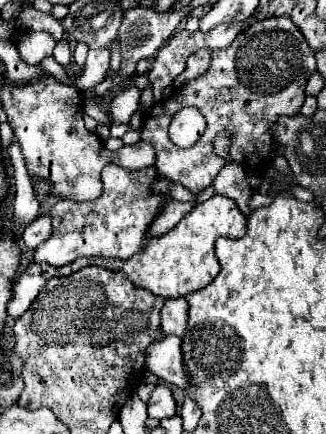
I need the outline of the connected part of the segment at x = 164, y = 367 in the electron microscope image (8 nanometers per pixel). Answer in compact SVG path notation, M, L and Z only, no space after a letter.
M163 336L159 342L153 342L145 350L145 366L147 372L165 380L167 384L175 384L179 388L187 388L185 382L185 366L181 366L181 338L179 336Z

